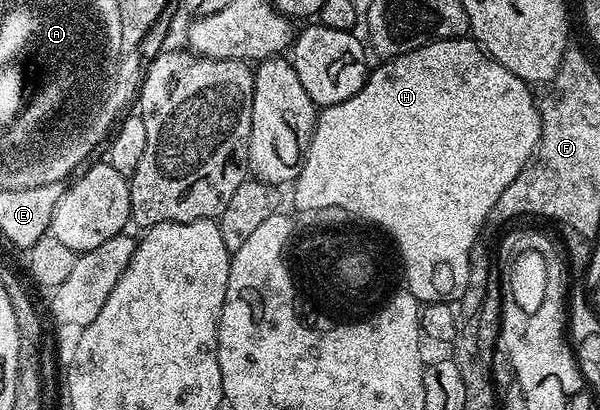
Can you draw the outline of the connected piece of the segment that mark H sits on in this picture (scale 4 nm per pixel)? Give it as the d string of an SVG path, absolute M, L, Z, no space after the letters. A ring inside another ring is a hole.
M464 36L462 38L446 38L425 44L416 50L410 50L404 54L398 54L396 58L380 61L368 73L365 84L349 100L341 104L324 106L318 111L315 119L315 131L310 136L307 144L307 152L303 155L303 165L299 168L299 174L293 183L295 189L296 211L320 210L336 206L345 212L355 214L365 219L371 225L379 227L386 232L391 241L395 243L398 257L401 259L404 275L407 279L407 287L411 295L426 304L436 300L447 300L454 296L462 295L469 280L469 260L473 244L480 241L483 225L488 225L493 204L501 197L501 192L517 180L519 173L527 167L531 161L535 149L539 146L541 136L541 120L539 119L540 107L537 98L531 95L532 87L523 82L509 68L505 68L500 62L491 57L474 38Z

